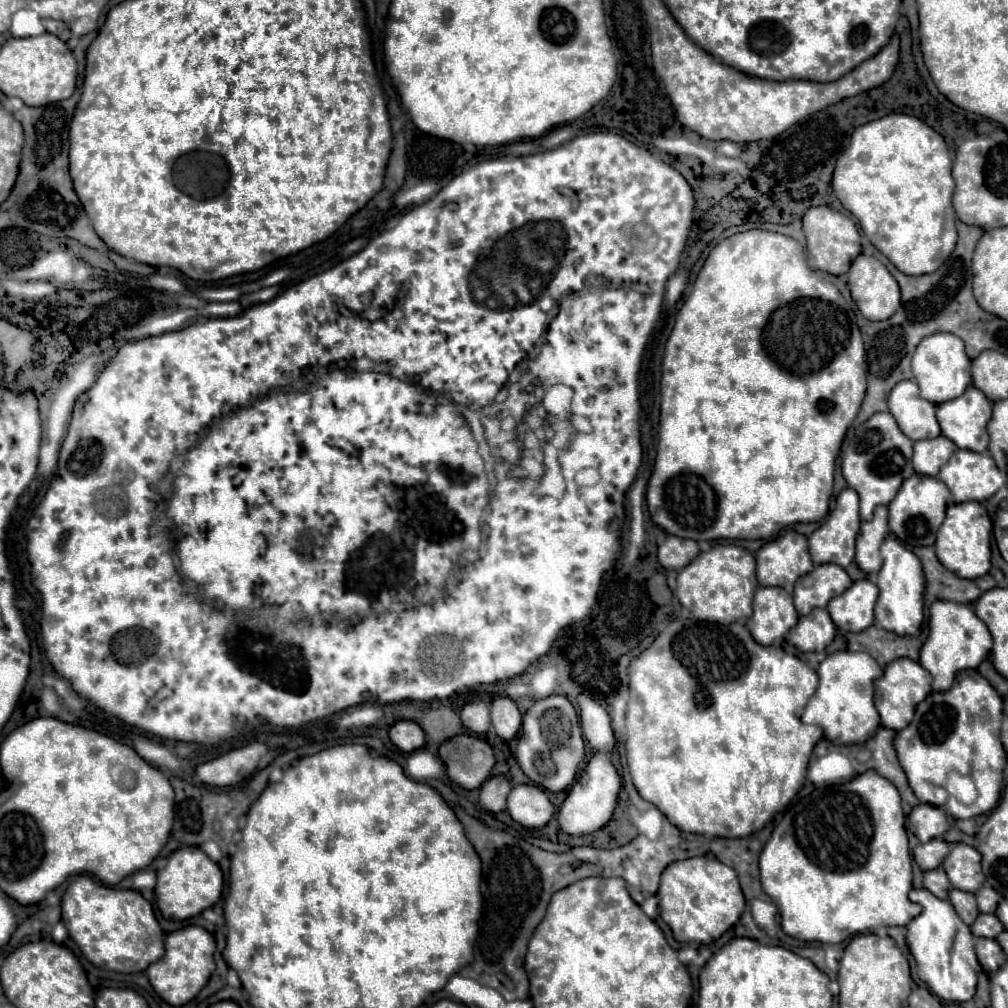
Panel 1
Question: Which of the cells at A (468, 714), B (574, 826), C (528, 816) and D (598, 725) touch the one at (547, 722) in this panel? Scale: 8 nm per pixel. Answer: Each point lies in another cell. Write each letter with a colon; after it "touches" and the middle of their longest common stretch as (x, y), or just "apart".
A: apart
B: touches (575, 781)
C: touches (539, 786)
D: touches (580, 723)

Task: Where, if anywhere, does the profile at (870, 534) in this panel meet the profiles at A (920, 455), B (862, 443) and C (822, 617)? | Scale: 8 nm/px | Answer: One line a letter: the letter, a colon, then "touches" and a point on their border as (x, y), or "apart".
A: apart
B: touches (873, 513)
C: apart

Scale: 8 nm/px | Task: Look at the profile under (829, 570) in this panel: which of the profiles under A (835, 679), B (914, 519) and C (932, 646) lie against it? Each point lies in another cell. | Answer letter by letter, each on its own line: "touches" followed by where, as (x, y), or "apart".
A: apart
B: apart
C: apart

